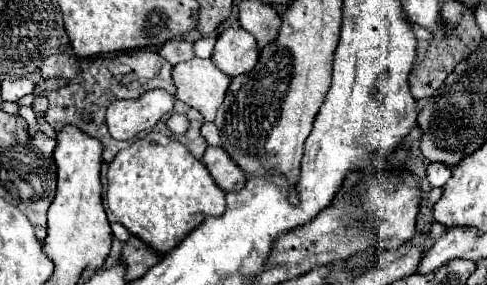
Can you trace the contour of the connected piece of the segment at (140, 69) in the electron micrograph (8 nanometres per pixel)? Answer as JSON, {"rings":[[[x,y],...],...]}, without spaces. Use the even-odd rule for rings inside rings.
{"rings":[[[131,50],[131,52],[117,52],[117,54],[103,54],[97,58],[77,58],[73,54],[53,54],[43,62],[41,68],[43,80],[65,80],[59,90],[45,90],[43,94],[49,100],[49,108],[45,112],[45,120],[51,124],[53,130],[61,130],[67,124],[79,128],[81,132],[97,138],[103,144],[103,162],[111,162],[119,150],[129,146],[129,142],[117,142],[109,138],[105,126],[105,110],[113,100],[121,98],[139,98],[141,94],[163,88],[171,96],[175,96],[175,86],[171,80],[171,64],[165,62],[157,52],[149,50]],[[81,114],[91,114],[93,122],[79,120]]]}

